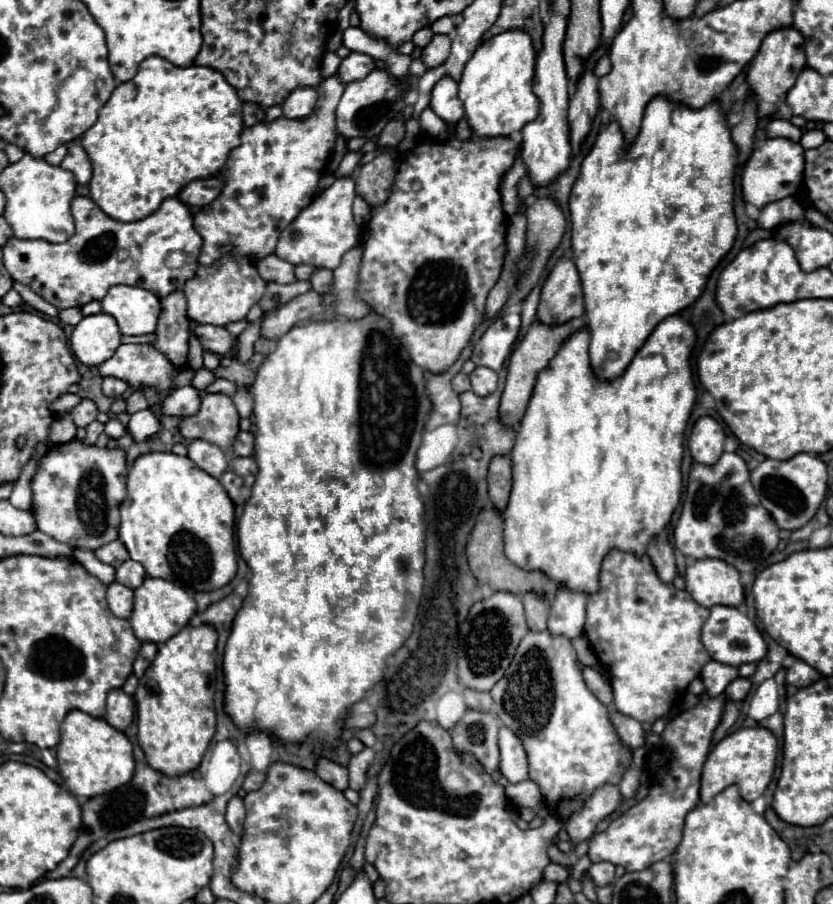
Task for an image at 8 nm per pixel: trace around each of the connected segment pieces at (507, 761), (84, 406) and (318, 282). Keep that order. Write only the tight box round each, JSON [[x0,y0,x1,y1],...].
[[500,726,528,784],[72,398,98,426],[310,268,332,292]]

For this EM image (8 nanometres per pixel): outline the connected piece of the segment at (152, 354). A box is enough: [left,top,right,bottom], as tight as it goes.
[98,344,178,390]

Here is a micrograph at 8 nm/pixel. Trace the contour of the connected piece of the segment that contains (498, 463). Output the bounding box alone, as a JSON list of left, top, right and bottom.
[488,456,512,510]

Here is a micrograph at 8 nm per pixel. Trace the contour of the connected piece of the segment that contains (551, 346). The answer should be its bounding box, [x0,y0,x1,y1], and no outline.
[500,318,586,426]

